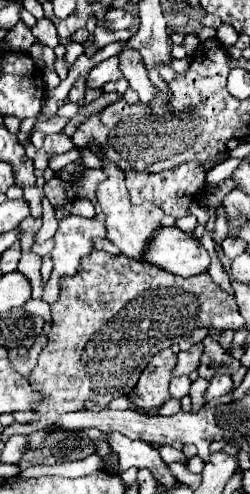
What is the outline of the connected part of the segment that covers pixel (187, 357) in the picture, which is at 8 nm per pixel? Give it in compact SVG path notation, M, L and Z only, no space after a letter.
M195 344L191 350L179 352L177 354L177 368L173 370L173 376L187 376L193 370L197 370L201 354L203 354L203 344Z

